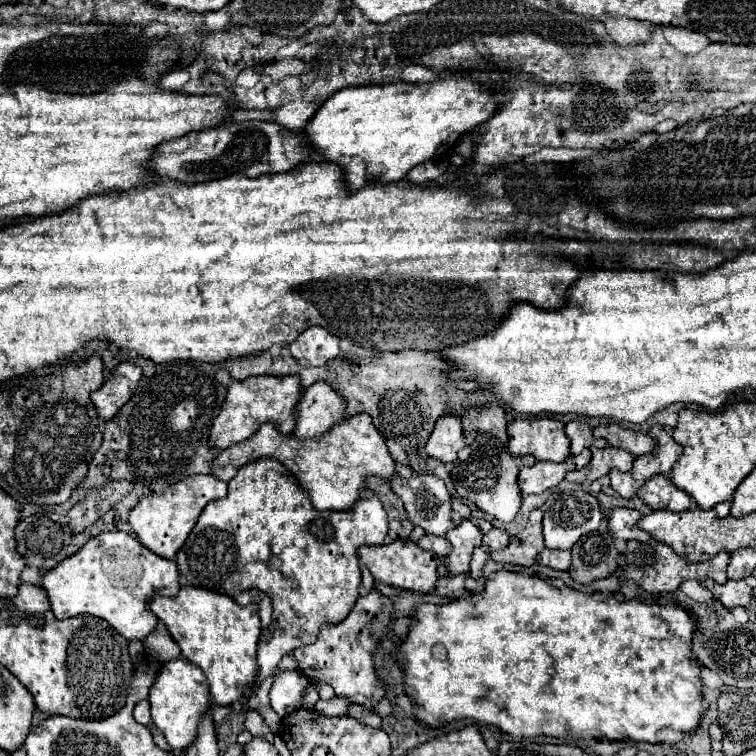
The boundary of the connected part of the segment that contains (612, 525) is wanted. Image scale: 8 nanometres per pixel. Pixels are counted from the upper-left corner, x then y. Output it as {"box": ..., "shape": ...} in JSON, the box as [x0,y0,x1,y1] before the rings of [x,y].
{"box":[609,508,651,540],"shape":[[[615,508],[609,516],[609,530],[619,540],[649,540],[651,536],[639,528],[639,520],[645,514],[639,510]]]}

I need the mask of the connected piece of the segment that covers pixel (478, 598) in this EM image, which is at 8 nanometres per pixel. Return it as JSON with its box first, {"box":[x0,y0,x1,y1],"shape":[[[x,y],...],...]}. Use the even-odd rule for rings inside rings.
{"box":[397,572,703,744],"shape":[[[493,572],[485,584],[481,594],[471,594],[467,598],[459,598],[447,604],[421,604],[417,606],[413,624],[409,628],[407,640],[399,646],[397,658],[405,658],[405,692],[413,703],[413,716],[423,724],[438,728],[447,725],[451,720],[471,718],[481,724],[493,724],[511,736],[553,736],[553,738],[571,738],[571,740],[587,740],[587,738],[607,738],[607,740],[633,740],[633,742],[649,742],[649,744],[675,744],[681,742],[687,734],[697,730],[703,708],[703,682],[701,682],[701,666],[691,656],[691,638],[695,632],[693,616],[681,606],[657,606],[645,604],[643,600],[625,600],[617,602],[595,600],[591,594],[579,592],[567,586],[553,586],[551,582],[538,576],[527,576],[519,572]]]}

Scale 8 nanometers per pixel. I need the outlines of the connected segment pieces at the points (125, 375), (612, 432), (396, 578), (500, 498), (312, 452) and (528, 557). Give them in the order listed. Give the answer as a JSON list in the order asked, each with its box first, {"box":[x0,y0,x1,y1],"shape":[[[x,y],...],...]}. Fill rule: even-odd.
[{"box":[91,362,141,420],"shape":[[[123,362],[115,368],[109,380],[91,394],[91,400],[97,408],[97,414],[105,420],[111,420],[123,404],[133,396],[141,380],[141,368],[129,362]]]},{"box":[593,422,655,456],"shape":[[[617,422],[611,424],[601,424],[593,430],[595,438],[605,438],[611,446],[621,448],[631,452],[633,456],[641,456],[641,454],[649,454],[655,448],[655,442],[651,440],[649,434],[645,432],[635,432],[629,428],[623,428]]]},{"box":[357,542,437,594],"shape":[[[389,542],[383,546],[363,546],[357,550],[359,560],[369,568],[373,574],[375,582],[389,584],[395,588],[411,590],[411,592],[421,592],[427,594],[435,588],[437,582],[437,556],[431,552],[421,550],[415,542]]]},{"box":[451,434,535,522],"shape":[[[481,434],[471,446],[465,446],[459,452],[459,460],[453,464],[451,478],[461,498],[473,502],[479,510],[499,518],[501,522],[511,522],[521,506],[517,474],[523,466],[533,466],[533,464],[535,464],[533,456],[525,456],[525,458],[511,456],[497,438],[493,438],[491,434]]]},{"box":[213,414,395,510],"shape":[[[369,414],[347,418],[317,440],[307,442],[299,442],[295,436],[281,436],[275,424],[263,424],[251,438],[221,450],[213,466],[233,464],[241,468],[259,458],[279,460],[299,480],[299,486],[309,494],[317,510],[353,510],[369,476],[379,476],[383,480],[393,480],[395,476],[395,460]]]},{"box":[491,508,545,566],"shape":[[[539,508],[531,510],[527,528],[521,534],[517,534],[515,538],[511,538],[507,548],[491,554],[491,558],[501,564],[531,566],[535,562],[535,556],[545,548],[543,534],[541,534],[541,520],[543,520],[543,512]]]}]

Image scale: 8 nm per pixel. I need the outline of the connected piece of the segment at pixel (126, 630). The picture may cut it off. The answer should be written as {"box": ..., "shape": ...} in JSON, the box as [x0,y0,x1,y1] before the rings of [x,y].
{"box":[41,532,181,640],"shape":[[[103,532],[91,538],[73,556],[43,574],[41,586],[47,590],[57,620],[93,614],[107,620],[127,640],[145,640],[155,632],[159,620],[147,608],[149,602],[157,594],[175,596],[181,588],[177,564],[153,554],[127,532]]]}

